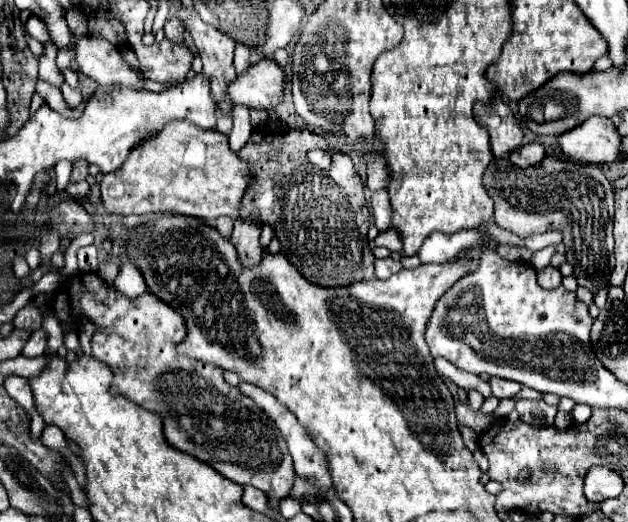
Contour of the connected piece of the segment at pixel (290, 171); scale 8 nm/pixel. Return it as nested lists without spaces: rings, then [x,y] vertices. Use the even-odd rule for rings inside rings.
[[[291,128],[291,130],[287,130],[285,134],[271,134],[271,132],[265,132],[265,130],[253,132],[251,138],[247,140],[247,144],[239,150],[239,158],[245,160],[245,162],[249,162],[251,172],[253,172],[253,182],[251,182],[251,186],[249,186],[249,190],[247,190],[247,194],[245,194],[245,198],[243,198],[243,204],[241,204],[241,218],[243,218],[243,220],[253,220],[253,222],[257,222],[257,224],[269,224],[269,226],[273,228],[275,236],[279,238],[281,248],[283,248],[283,254],[287,256],[287,260],[289,260],[311,284],[317,284],[317,286],[323,286],[323,288],[329,288],[329,286],[331,286],[331,288],[339,288],[339,286],[347,286],[347,284],[351,284],[351,282],[355,284],[355,282],[361,282],[361,280],[371,280],[371,278],[375,278],[373,262],[371,262],[371,260],[375,260],[375,258],[373,258],[373,254],[371,254],[371,250],[369,250],[369,242],[367,242],[367,230],[369,230],[369,218],[371,218],[371,214],[369,214],[367,202],[365,202],[365,186],[363,186],[363,182],[361,182],[357,170],[353,168],[351,158],[349,158],[347,154],[343,154],[343,152],[337,152],[337,150],[333,152],[333,168],[329,168],[329,170],[325,170],[325,172],[317,172],[317,170],[307,162],[307,152],[309,152],[309,148],[315,148],[315,146],[333,152],[333,148],[327,148],[327,144],[323,142],[323,136],[311,134],[309,130]]]

